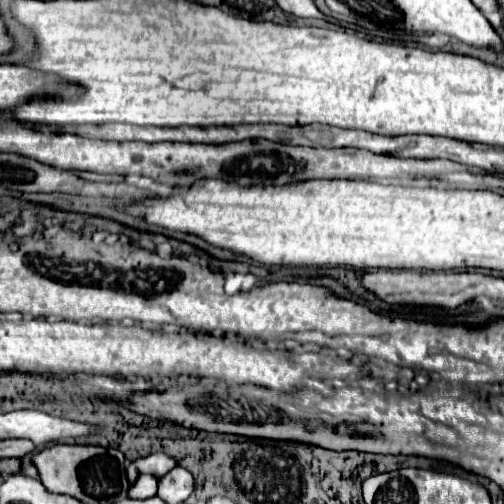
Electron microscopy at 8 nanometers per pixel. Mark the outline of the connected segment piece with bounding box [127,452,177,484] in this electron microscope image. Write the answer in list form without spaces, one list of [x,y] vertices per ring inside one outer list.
[[[153,452],[149,456],[133,460],[127,466],[127,478],[129,478],[131,484],[137,480],[139,474],[153,474],[153,476],[161,478],[163,474],[167,474],[167,470],[171,470],[175,466],[177,466],[177,462],[169,454],[165,454],[165,452]]]

